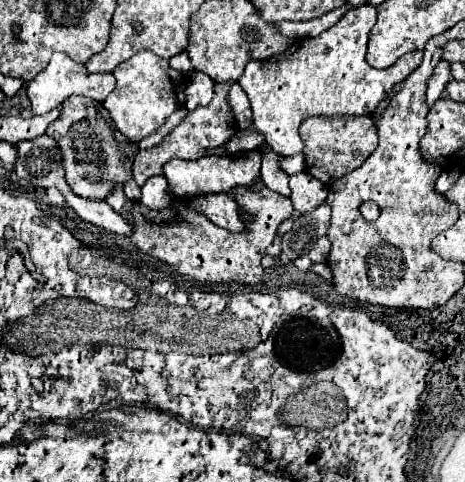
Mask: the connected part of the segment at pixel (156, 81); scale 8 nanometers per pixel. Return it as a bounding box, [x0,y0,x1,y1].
[102,51,190,143]

